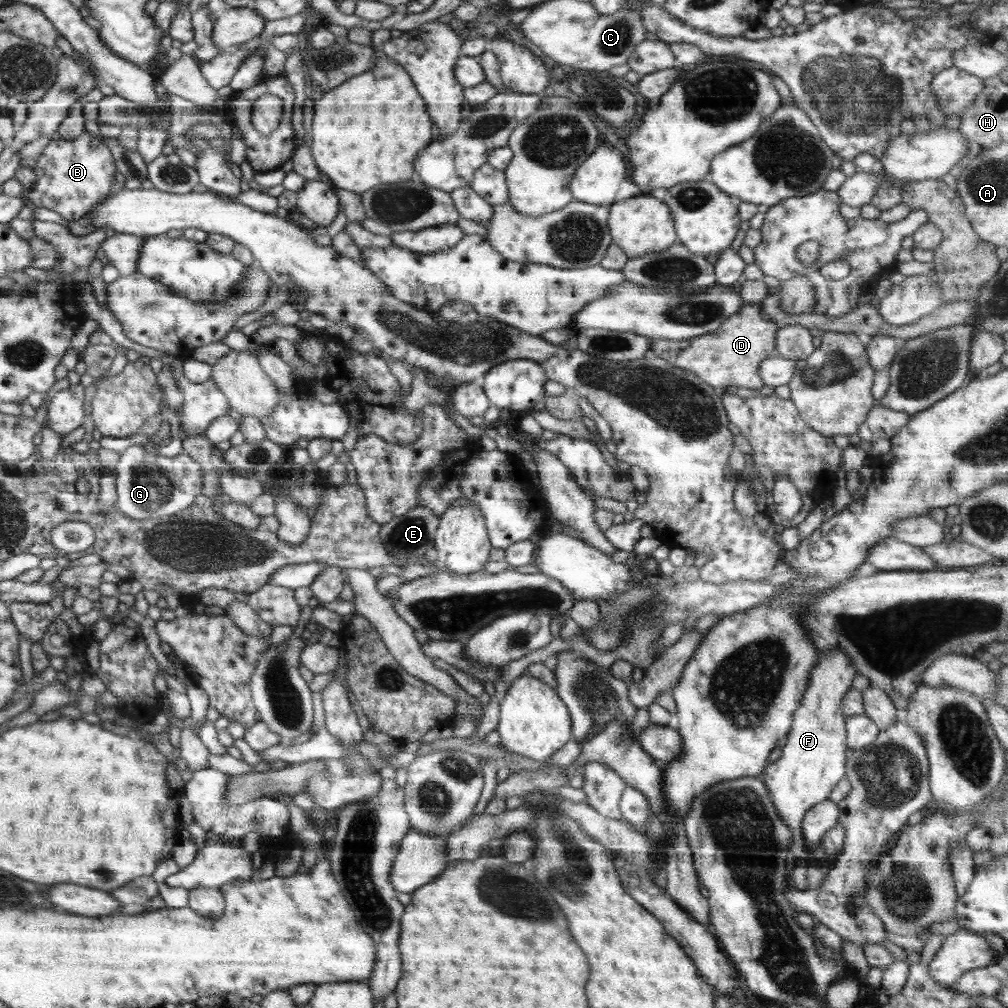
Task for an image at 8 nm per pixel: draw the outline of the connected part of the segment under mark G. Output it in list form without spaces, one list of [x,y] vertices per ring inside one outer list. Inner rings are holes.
[[[135,440],[135,444],[126,448],[115,467],[118,510],[134,520],[164,518],[184,510],[192,504],[195,497],[202,492],[202,468],[196,460],[186,453],[174,457],[146,453]]]

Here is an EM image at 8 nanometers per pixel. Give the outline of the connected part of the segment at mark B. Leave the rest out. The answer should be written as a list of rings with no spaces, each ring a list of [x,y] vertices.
[[[84,131],[75,139],[50,141],[40,152],[33,172],[37,176],[36,188],[26,196],[37,207],[54,210],[67,220],[79,220],[98,202],[103,202],[110,193],[116,176],[114,158],[104,144],[104,137]]]

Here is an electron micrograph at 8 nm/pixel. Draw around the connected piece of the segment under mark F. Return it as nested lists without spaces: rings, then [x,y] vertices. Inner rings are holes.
[[[832,647],[832,651],[821,653],[818,663],[812,667],[812,674],[808,679],[808,687],[804,691],[804,697],[800,701],[800,707],[794,711],[791,729],[788,731],[788,742],[782,748],[782,756],[774,763],[769,763],[763,771],[760,779],[764,782],[768,792],[771,794],[774,807],[777,809],[780,819],[788,825],[792,831],[792,844],[788,846],[790,860],[808,857],[809,848],[802,836],[802,820],[804,814],[816,804],[828,799],[828,795],[837,786],[837,783],[845,777],[847,760],[847,738],[846,738],[846,715],[842,712],[842,698],[848,689],[852,688],[852,682],[856,676],[856,665],[848,659],[848,655],[840,647]]]

